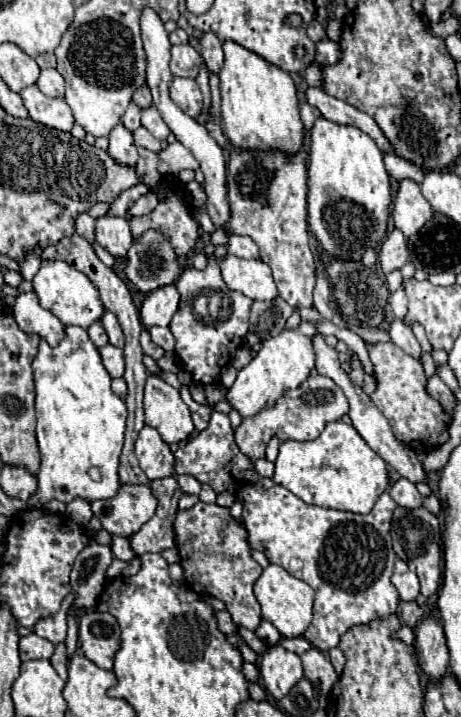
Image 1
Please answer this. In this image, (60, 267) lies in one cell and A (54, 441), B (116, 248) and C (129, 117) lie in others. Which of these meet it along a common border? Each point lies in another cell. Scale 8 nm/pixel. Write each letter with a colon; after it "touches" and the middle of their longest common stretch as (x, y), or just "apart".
A: touches (77, 326)
B: apart
C: apart

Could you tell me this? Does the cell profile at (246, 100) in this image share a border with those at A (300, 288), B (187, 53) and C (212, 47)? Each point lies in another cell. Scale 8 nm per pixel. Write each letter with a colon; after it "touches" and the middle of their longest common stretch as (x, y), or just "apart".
A: touches (268, 150)
B: apart
C: touches (223, 58)

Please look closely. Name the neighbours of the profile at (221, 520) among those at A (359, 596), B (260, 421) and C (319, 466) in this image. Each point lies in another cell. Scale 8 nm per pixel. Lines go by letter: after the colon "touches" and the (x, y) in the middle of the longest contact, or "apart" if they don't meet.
A: touches (247, 536)
B: apart
C: apart

